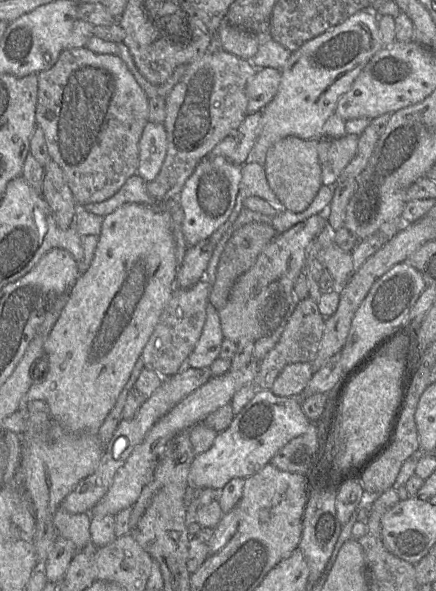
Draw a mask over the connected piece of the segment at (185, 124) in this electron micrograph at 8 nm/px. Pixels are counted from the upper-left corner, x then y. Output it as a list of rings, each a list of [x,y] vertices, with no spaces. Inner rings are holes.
[[[222,49],[209,50],[187,65],[182,78],[165,97],[167,153],[158,175],[147,183],[154,199],[178,200],[198,163],[242,123],[248,115],[247,84],[256,71],[250,60]]]

